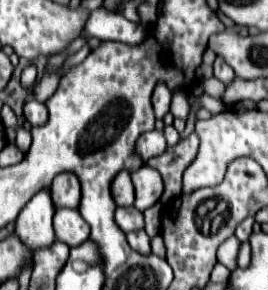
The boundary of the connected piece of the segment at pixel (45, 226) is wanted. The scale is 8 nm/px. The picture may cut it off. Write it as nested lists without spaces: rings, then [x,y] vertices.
[[[42,189],[36,193],[26,207],[20,211],[16,219],[16,235],[22,241],[28,251],[38,251],[44,247],[50,247],[56,237],[52,229],[52,217],[54,217],[54,207],[50,199],[50,191]]]

